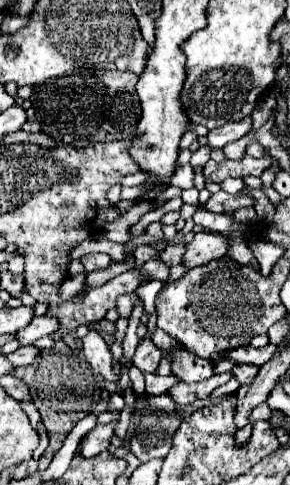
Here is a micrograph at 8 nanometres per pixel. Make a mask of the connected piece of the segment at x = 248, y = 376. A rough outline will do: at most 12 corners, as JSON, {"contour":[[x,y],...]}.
{"contour":[[240,364],[232,372],[240,386],[246,386],[258,374],[252,364]]}

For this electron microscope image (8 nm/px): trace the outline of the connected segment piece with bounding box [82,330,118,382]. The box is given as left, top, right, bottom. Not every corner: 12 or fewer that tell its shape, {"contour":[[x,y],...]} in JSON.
{"contour":[[98,332],[82,338],[82,350],[94,372],[116,382],[110,346]]}

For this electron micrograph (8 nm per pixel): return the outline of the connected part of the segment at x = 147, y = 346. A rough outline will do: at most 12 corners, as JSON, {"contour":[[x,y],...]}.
{"contour":[[140,340],[132,362],[142,372],[156,372],[162,350]]}

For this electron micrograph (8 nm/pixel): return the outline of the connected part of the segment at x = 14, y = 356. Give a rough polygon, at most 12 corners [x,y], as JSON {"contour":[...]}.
{"contour":[[22,346],[8,356],[14,366],[30,366],[40,348]]}

